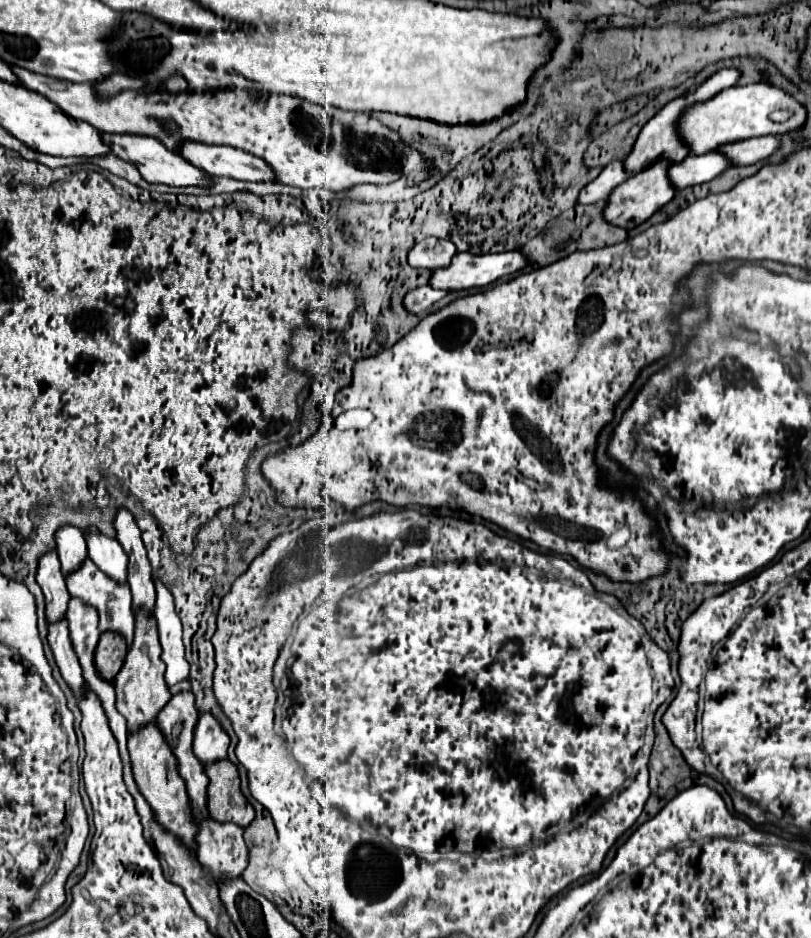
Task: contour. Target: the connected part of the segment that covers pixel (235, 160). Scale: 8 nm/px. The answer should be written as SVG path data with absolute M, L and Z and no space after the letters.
M183 141L177 153L193 167L209 173L223 175L241 181L273 181L273 169L263 159L247 155L241 149L227 145L203 145L195 141Z

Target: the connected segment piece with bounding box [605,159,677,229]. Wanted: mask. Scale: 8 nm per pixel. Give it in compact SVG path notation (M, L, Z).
M661 159L655 165L639 171L637 175L629 177L625 183L621 183L621 187L617 187L617 191L609 197L605 219L623 229L633 229L633 227L641 225L643 221L647 221L657 209L661 209L665 203L669 203L677 193L675 185L669 181L669 175L667 175L671 165L673 165L671 161Z

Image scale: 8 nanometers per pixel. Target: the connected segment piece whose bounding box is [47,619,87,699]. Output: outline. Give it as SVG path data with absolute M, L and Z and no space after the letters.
M65 619L49 625L47 639L49 639L49 647L51 647L53 655L55 655L55 663L57 663L59 671L61 671L61 677L65 679L65 683L69 685L73 695L77 699L81 699L87 689L85 689L85 679L81 675L79 659L77 659L77 655L73 651L71 639L69 639L69 631L67 631Z

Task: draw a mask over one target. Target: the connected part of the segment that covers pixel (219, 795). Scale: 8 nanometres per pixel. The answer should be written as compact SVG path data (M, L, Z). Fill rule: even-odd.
M225 759L207 765L205 773L209 777L207 807L211 819L217 823L235 823L245 829L255 819L255 809L239 789L237 767Z

